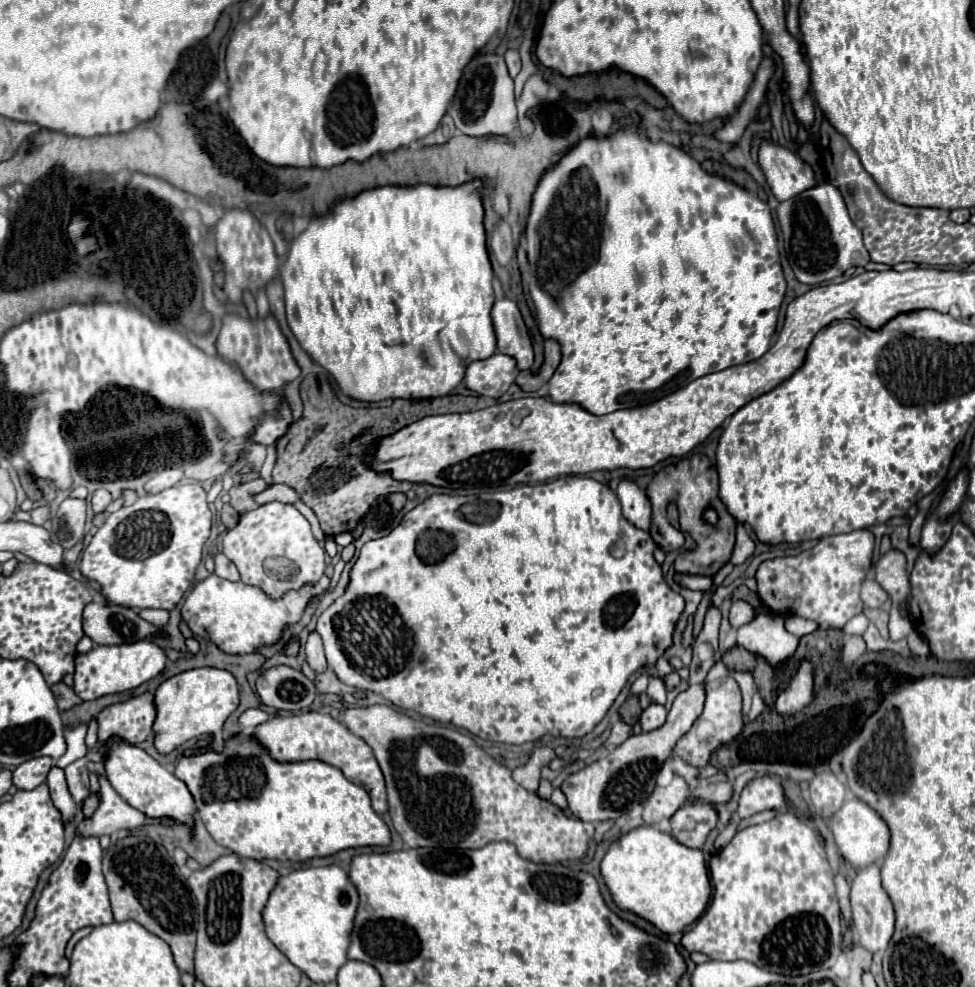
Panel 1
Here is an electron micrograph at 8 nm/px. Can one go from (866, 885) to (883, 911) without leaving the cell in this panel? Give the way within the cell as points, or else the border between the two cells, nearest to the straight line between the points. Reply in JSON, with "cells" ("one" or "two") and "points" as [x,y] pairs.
{"cells":"one","points":[[878,899]]}

